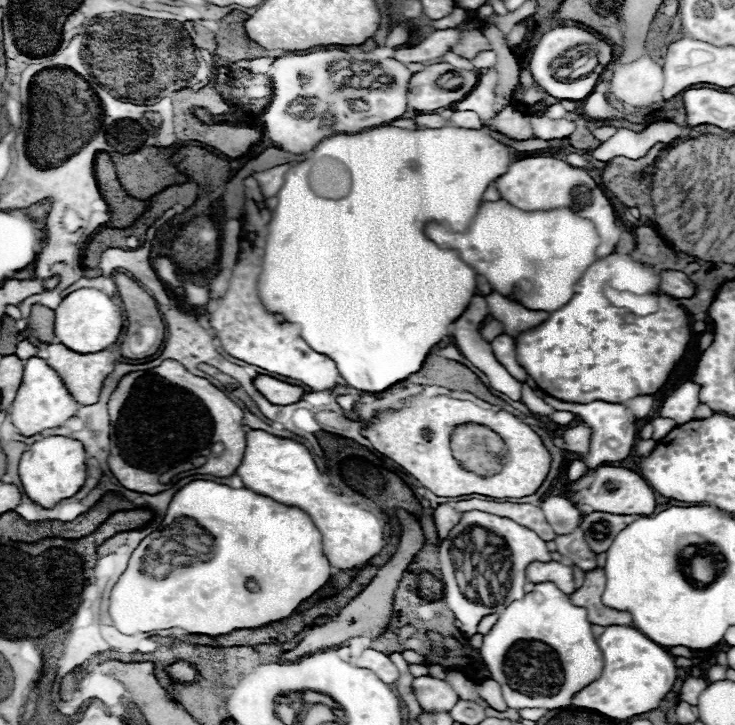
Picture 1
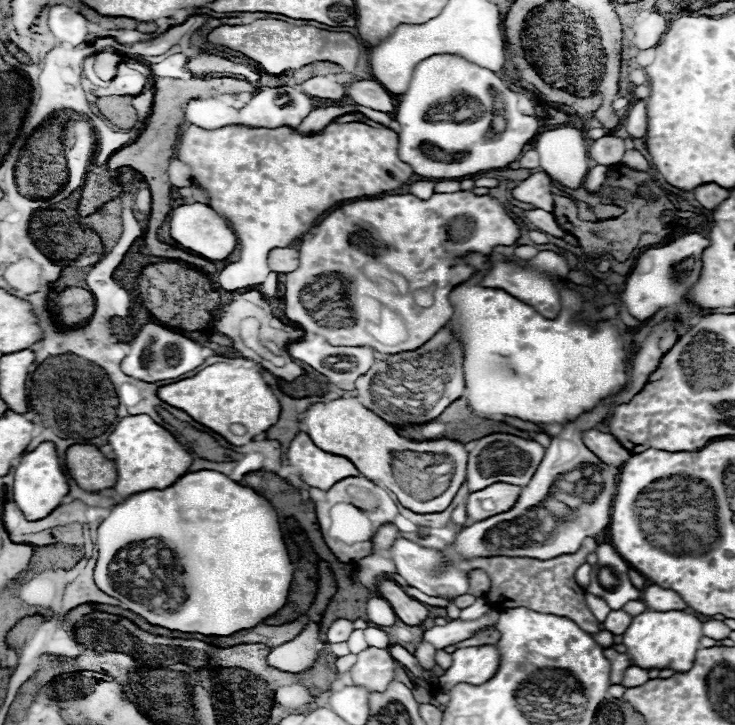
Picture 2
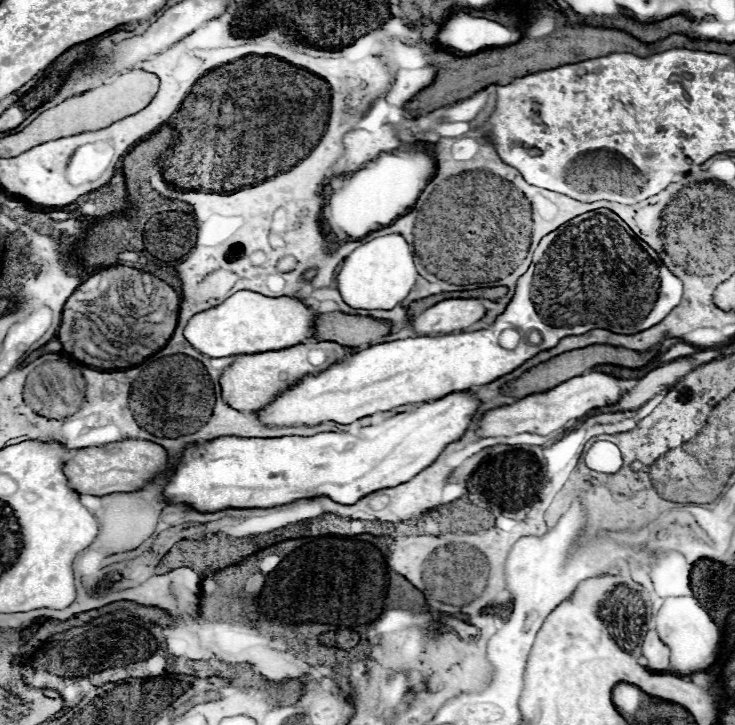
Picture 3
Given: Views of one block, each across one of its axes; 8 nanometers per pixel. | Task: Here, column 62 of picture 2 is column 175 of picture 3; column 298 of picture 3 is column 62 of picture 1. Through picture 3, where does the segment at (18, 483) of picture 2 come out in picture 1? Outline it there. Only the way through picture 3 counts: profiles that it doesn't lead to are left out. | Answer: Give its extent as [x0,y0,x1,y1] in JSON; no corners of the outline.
[18,436,86,508]

